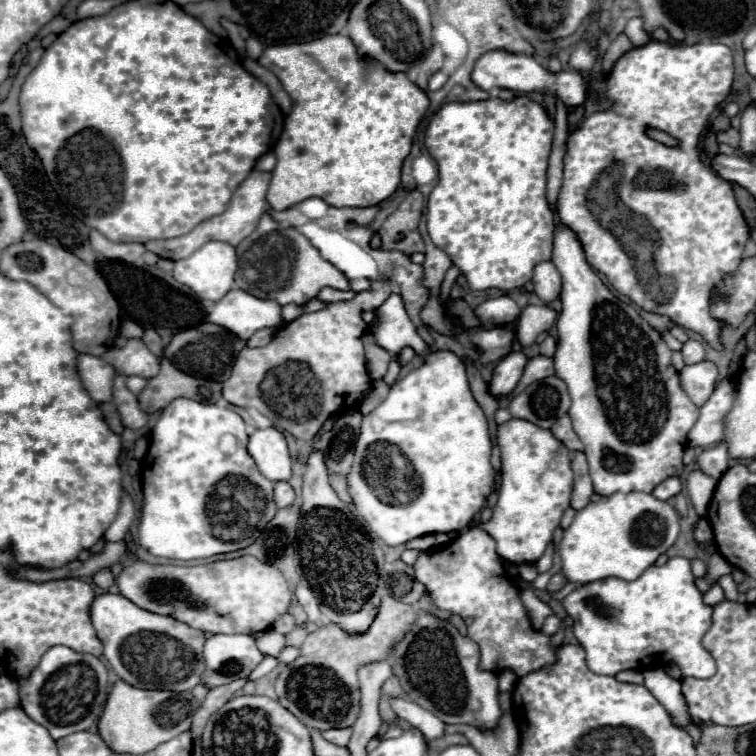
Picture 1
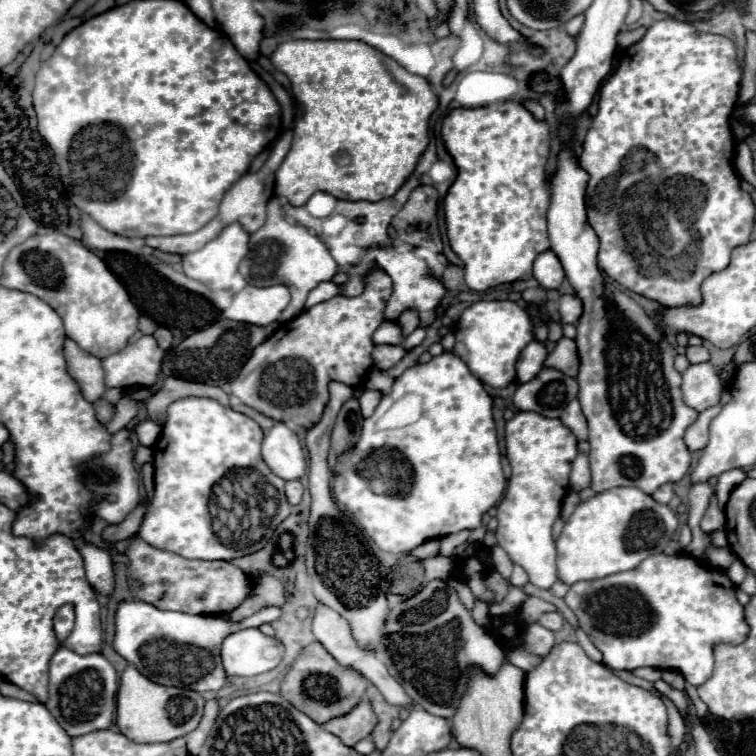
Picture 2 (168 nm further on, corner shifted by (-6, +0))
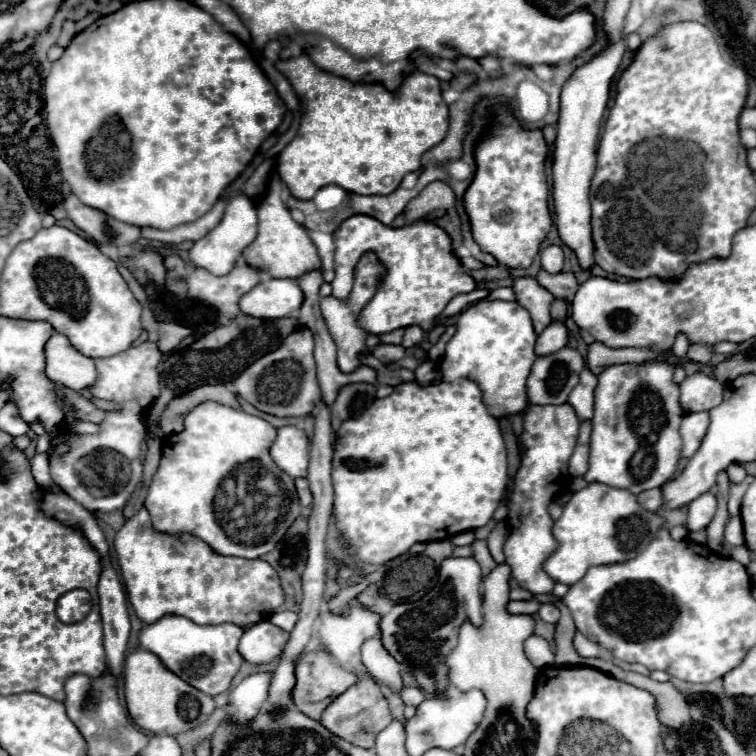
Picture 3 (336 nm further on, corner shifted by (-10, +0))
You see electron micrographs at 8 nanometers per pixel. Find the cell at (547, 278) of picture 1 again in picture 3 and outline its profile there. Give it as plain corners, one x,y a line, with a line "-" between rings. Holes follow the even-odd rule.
546,246
540,252
540,260
542,260
542,268
548,274
560,274
564,268
564,254
560,246

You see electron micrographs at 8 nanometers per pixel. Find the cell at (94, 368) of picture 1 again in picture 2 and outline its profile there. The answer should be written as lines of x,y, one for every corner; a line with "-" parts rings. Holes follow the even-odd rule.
70,338
64,340
64,358
66,358
68,374
78,384
82,396
88,402
96,402
106,392
104,370
100,366
100,360
94,358
92,354
80,350
80,346
76,342
72,342

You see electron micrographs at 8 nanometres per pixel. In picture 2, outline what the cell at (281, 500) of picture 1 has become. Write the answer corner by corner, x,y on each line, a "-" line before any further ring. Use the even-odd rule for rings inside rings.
298,480
286,482
286,498
288,498
290,504
298,504
302,500
302,492
304,492
304,488

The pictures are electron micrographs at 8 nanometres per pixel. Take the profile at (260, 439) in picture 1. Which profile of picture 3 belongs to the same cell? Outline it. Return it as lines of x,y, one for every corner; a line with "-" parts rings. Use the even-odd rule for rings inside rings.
284,426
278,430
276,442
270,448
270,456
292,478
306,476
308,472
308,438
304,430
296,426

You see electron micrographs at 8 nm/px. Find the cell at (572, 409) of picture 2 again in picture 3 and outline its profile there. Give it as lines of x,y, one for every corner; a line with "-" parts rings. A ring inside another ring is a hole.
582,370
578,386
572,390
568,404
576,410
576,416
580,422
590,420
594,412
594,388
596,388
596,376
588,370

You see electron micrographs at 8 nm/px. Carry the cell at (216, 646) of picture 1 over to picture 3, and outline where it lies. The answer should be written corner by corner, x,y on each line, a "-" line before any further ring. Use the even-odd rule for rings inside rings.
262,620
244,630
238,650
246,662
254,666
264,666
280,658
284,646
288,644
288,638
290,638
288,632
280,630
268,620

